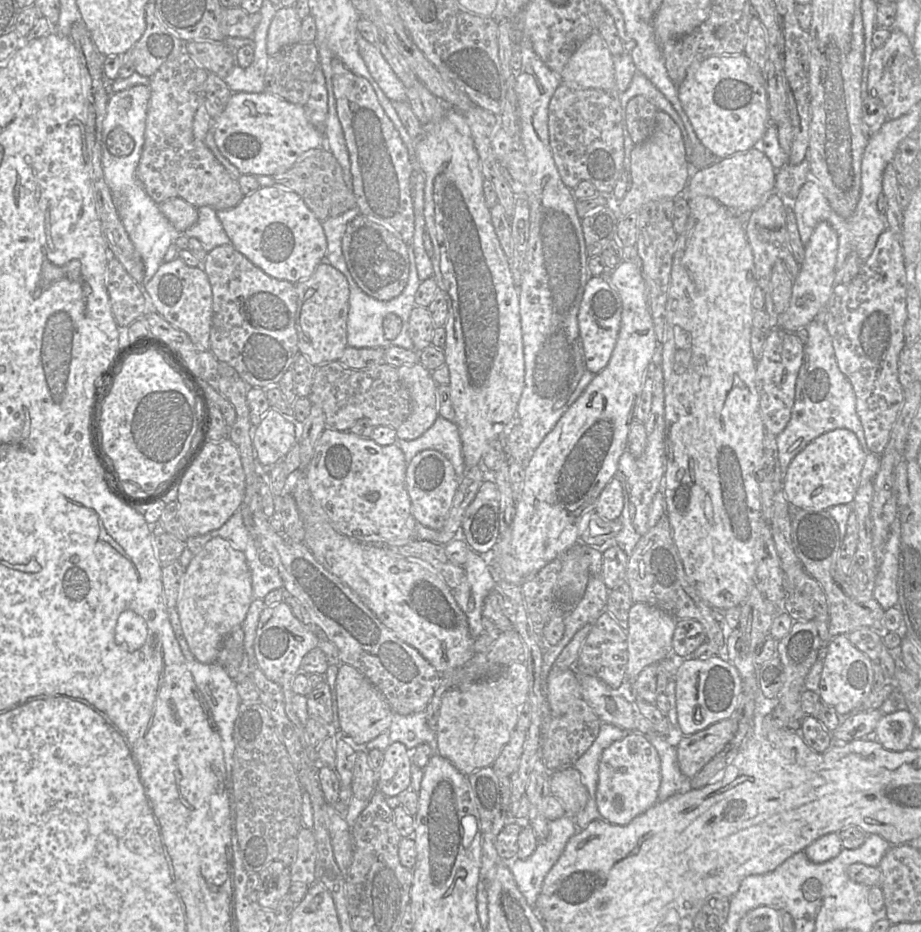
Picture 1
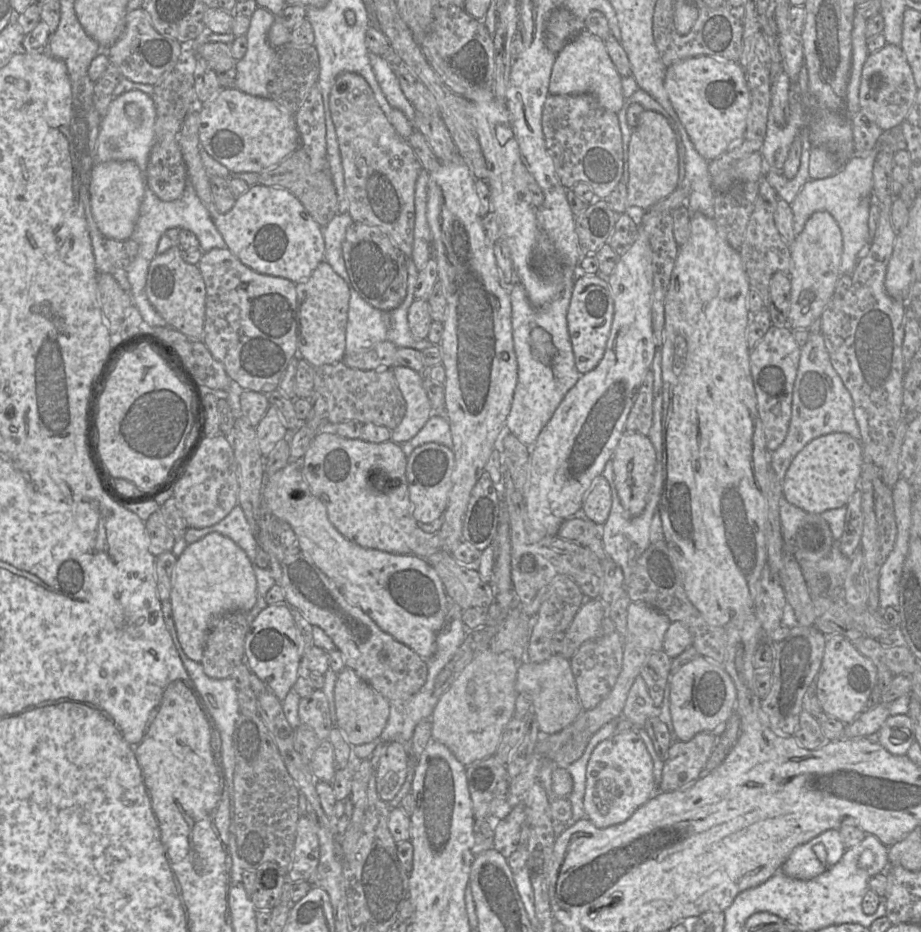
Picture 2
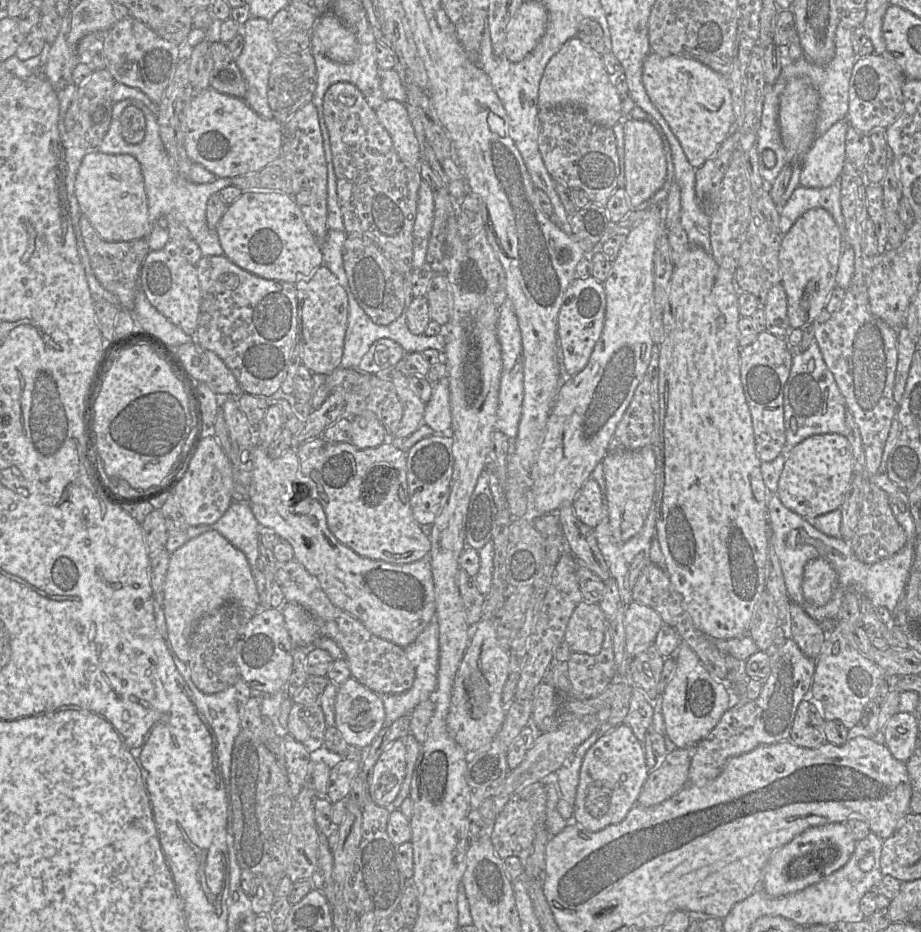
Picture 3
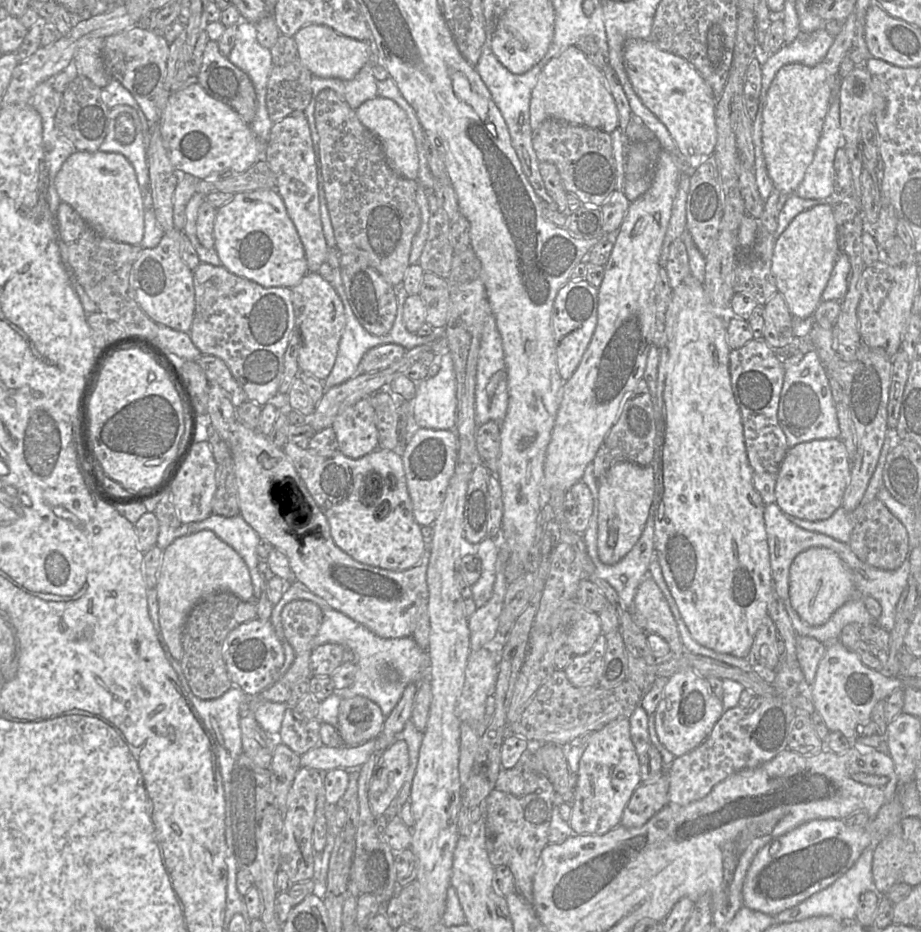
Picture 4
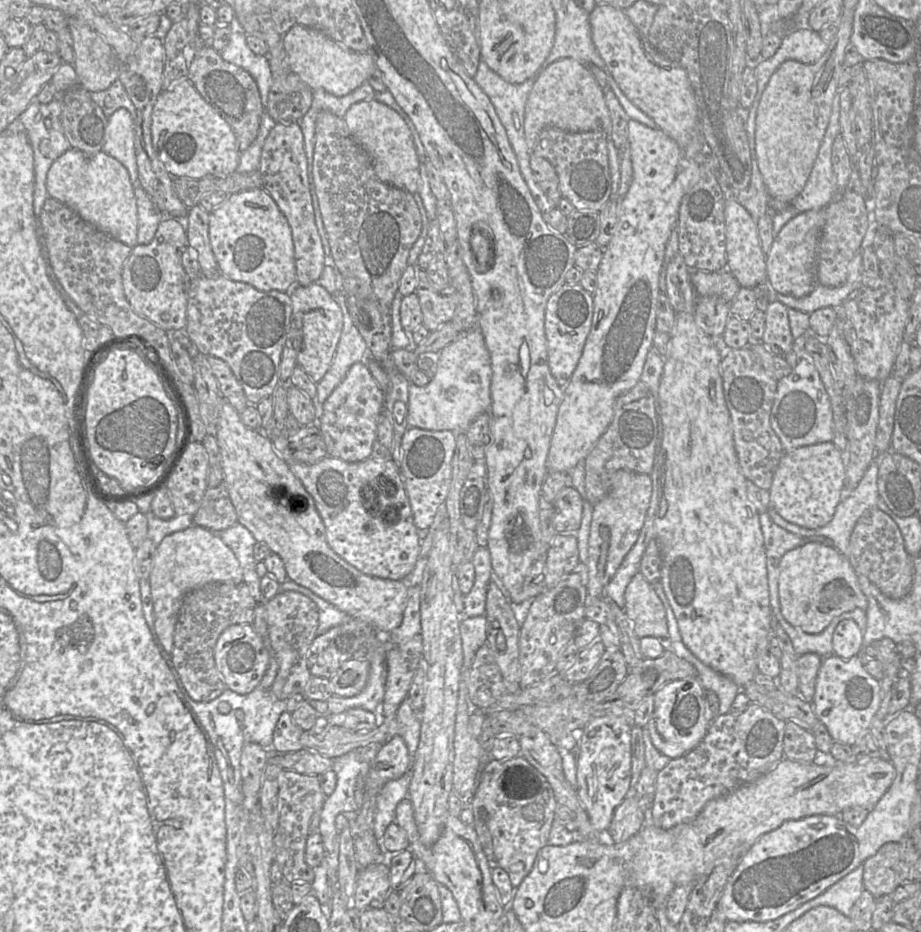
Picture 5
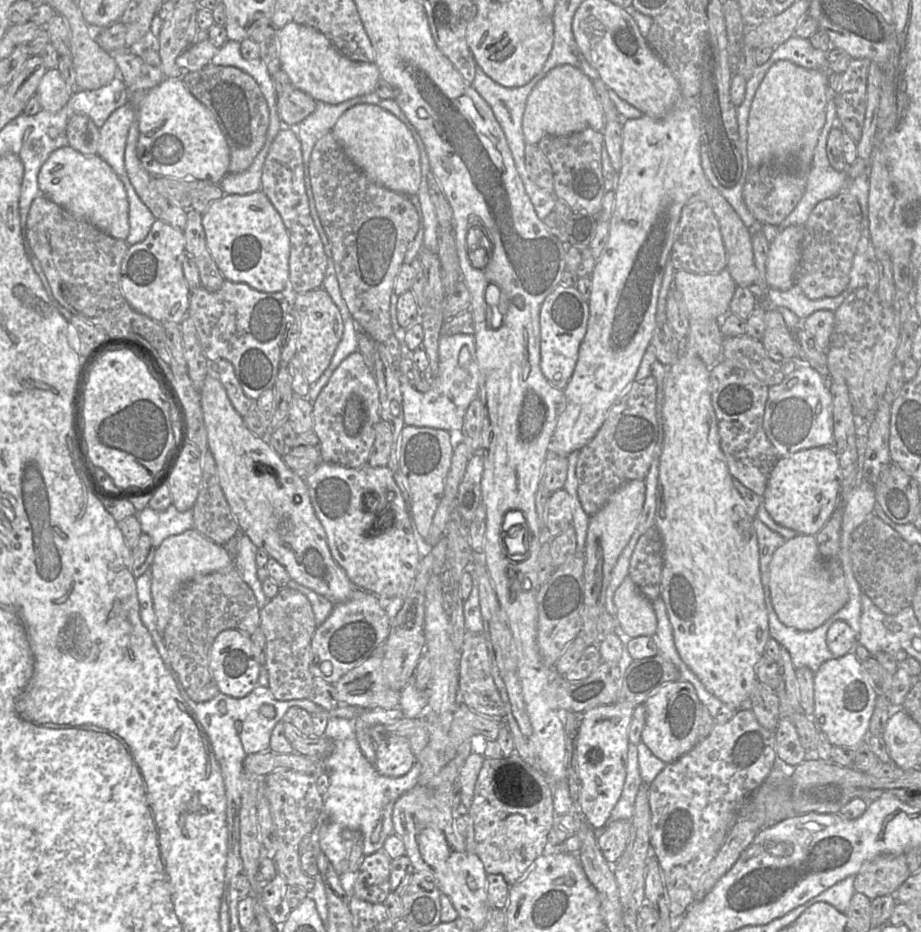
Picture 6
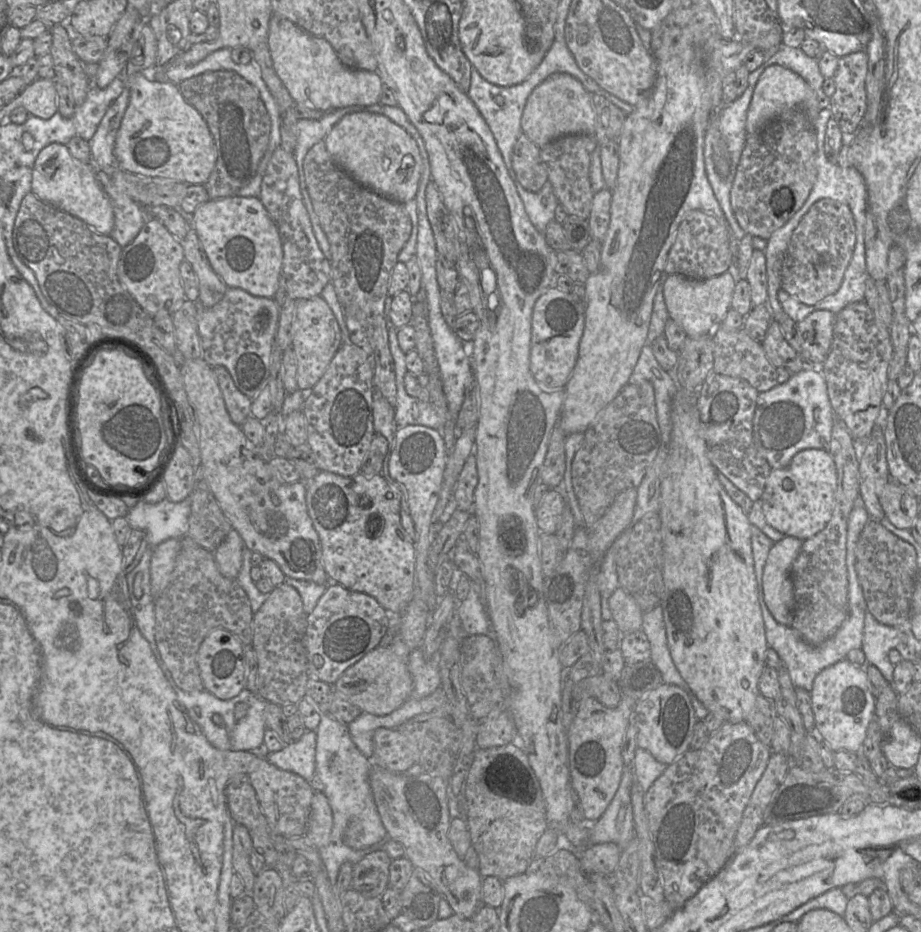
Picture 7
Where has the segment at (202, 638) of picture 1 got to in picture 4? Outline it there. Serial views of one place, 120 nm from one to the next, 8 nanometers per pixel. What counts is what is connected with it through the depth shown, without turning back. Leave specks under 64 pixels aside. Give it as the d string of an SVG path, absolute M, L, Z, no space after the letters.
M209 530L180 537L163 550L156 591L162 635L167 650L178 661L183 655L183 629L187 617L204 596L214 592L229 592L242 600L254 600L247 565L234 549Z

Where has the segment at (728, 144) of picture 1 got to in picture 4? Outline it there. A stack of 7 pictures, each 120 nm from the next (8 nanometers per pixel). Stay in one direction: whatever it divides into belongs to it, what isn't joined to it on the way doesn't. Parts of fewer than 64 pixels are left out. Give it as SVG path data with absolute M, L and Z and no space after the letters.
M650 39L628 41L624 46L623 62L634 92L641 102L666 126L684 156L683 164L697 169L710 156L715 156L714 150L717 142L716 102L711 88L697 70L684 58L658 48Z

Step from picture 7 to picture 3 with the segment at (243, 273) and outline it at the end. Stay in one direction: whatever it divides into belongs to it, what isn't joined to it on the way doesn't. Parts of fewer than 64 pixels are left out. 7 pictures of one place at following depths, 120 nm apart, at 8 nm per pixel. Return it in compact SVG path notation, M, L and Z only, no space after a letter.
M272 190L243 191L229 204L216 233L227 258L258 277L295 284L323 265L322 243L309 230L293 197Z

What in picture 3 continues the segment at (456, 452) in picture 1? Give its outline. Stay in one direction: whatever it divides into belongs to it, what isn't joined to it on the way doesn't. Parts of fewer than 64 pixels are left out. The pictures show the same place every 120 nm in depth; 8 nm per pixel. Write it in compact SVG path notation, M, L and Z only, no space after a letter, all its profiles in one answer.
M445 377L433 385L432 396L425 405L423 423L402 442L402 450L408 452L420 440L434 436L453 438L452 416L449 400L449 382Z

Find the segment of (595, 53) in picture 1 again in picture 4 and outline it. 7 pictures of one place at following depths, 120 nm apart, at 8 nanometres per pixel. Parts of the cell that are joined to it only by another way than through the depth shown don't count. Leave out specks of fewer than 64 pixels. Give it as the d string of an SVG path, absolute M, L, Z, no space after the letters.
M576 45L568 47L543 67L532 90L529 115L533 133L549 118L598 129L608 134L617 129L619 124L616 104L603 71L590 63Z

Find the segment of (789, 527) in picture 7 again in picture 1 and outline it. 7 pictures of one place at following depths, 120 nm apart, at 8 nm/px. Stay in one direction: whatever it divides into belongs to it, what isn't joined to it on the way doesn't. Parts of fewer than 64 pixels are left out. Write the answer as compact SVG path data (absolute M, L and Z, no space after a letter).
M834 429L818 436L794 457L784 475L783 490L787 501L794 508L804 510L852 505L865 460L866 453L851 430Z

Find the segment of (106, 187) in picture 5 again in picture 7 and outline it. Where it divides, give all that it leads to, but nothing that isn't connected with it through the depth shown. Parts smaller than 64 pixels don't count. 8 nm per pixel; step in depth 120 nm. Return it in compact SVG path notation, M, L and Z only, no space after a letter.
M51 143L38 154L32 172L31 192L44 201L89 225L102 235L110 235L114 227L112 203L96 179L90 162L72 157L66 145Z

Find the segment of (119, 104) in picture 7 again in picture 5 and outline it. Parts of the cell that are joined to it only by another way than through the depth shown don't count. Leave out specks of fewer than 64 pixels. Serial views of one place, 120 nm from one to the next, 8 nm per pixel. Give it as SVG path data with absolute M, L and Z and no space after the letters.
M119 108L108 119L105 143L102 150L121 162L129 172L130 180L139 182L135 153L135 122L126 108Z

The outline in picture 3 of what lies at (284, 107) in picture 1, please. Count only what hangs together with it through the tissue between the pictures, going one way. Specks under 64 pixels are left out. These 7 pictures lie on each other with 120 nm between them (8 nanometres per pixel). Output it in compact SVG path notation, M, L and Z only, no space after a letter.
M212 88L196 92L181 115L183 145L192 162L201 164L217 178L235 178L259 171L281 155L282 125L274 118L258 115L244 99L220 93Z

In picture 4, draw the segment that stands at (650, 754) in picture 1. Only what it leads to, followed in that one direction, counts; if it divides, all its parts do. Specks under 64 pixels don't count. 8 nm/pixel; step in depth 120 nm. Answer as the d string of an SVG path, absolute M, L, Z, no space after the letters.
M629 718L614 720L594 731L584 747L575 775L569 826L578 835L602 835L616 828L640 783L640 761L630 736Z

